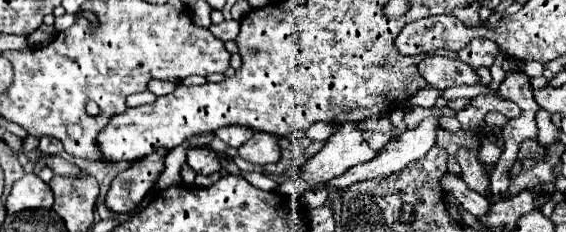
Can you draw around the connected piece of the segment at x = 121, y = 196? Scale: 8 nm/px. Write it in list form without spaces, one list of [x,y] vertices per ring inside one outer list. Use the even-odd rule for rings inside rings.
[[[160,149],[138,161],[134,167],[122,171],[112,181],[112,187],[106,195],[106,207],[118,215],[136,209],[160,177],[164,169],[164,155],[166,149]]]

